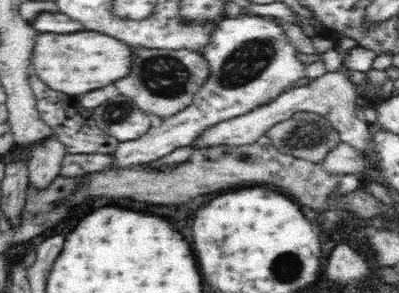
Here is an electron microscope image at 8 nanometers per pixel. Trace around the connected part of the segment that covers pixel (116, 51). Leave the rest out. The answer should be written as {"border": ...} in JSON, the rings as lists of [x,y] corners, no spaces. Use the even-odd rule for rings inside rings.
{"border":[[[76,31],[66,36],[54,33],[39,33],[31,56],[32,73],[48,85],[64,94],[75,96],[96,88],[104,88],[124,76],[128,76],[134,54],[124,42],[106,36],[102,32]]]}

